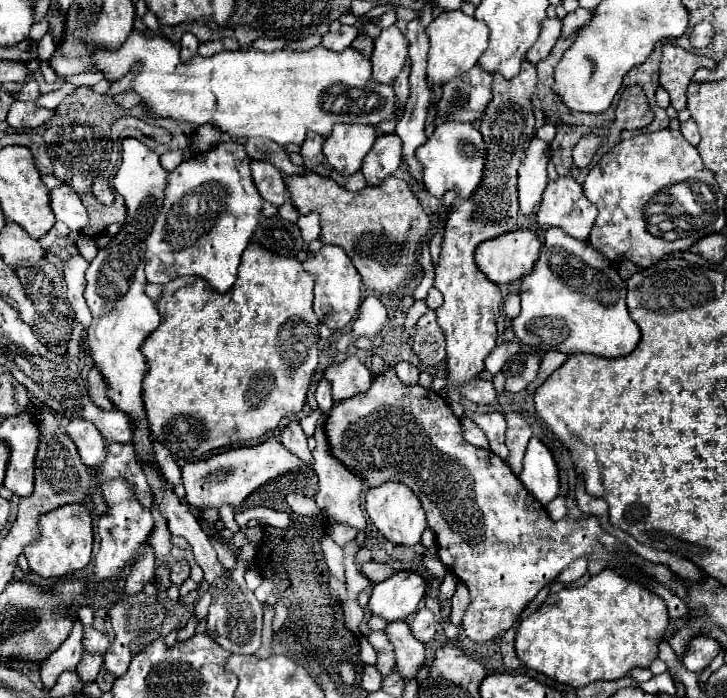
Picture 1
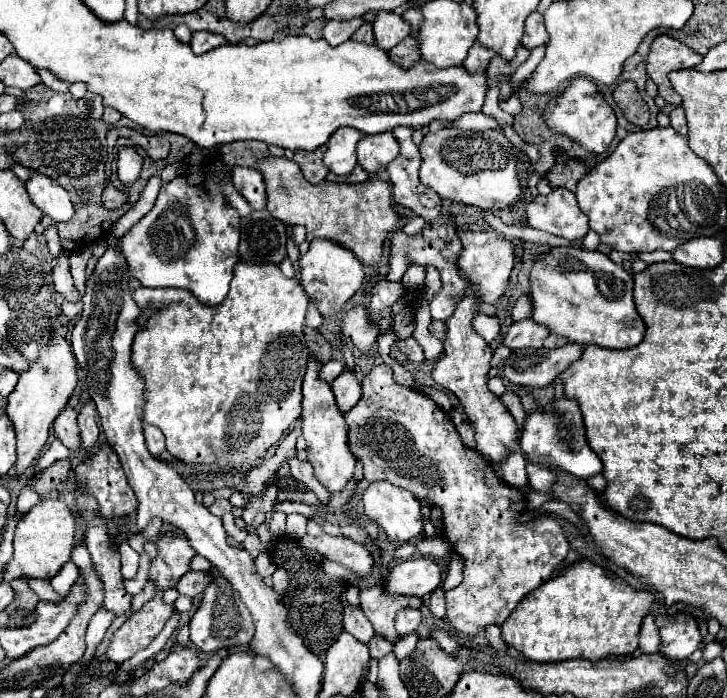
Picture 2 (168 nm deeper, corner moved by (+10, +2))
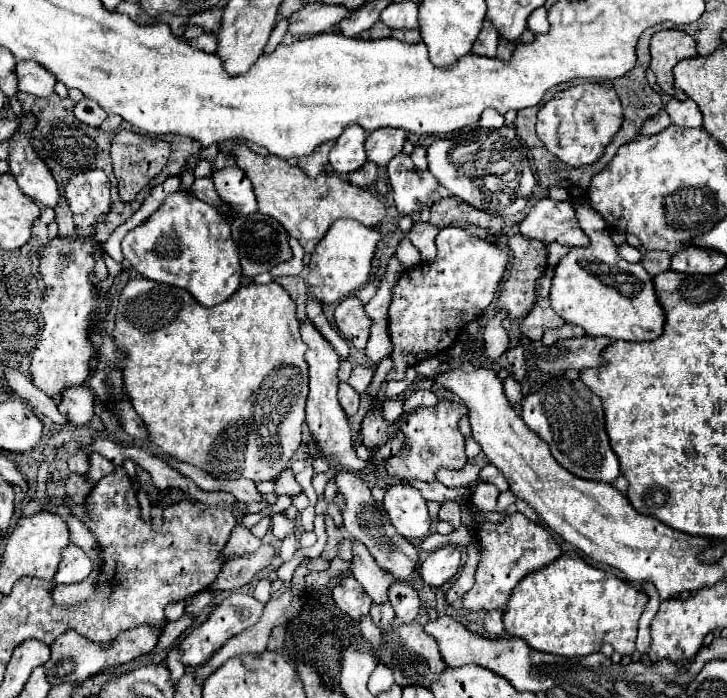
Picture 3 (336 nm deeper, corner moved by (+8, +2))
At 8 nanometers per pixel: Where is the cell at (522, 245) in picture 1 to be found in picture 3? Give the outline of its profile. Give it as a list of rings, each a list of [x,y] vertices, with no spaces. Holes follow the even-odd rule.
[[[456,226],[442,228],[436,236],[436,246],[438,246],[438,254],[434,262],[430,264],[420,262],[412,268],[406,268],[392,286],[392,302],[388,308],[388,332],[394,344],[392,354],[390,354],[394,366],[386,374],[386,382],[402,380],[410,366],[416,366],[420,360],[438,356],[446,352],[448,348],[452,348],[458,342],[458,334],[466,328],[466,324],[478,320],[488,308],[488,304],[494,300],[494,292],[508,264],[508,254],[500,250],[496,244],[470,236],[466,234],[466,230],[456,228]]]

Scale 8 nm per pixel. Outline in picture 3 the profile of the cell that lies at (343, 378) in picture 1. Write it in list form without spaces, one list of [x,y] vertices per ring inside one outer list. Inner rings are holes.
[[[340,384],[338,390],[338,398],[340,398],[340,406],[344,408],[344,412],[348,416],[354,416],[358,412],[358,404],[360,404],[360,396],[354,388],[350,388],[348,384]]]

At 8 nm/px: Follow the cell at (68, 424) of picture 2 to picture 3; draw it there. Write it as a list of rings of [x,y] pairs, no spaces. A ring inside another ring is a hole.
[[[70,386],[58,404],[60,414],[64,414],[70,424],[86,426],[94,418],[94,394],[88,386]]]

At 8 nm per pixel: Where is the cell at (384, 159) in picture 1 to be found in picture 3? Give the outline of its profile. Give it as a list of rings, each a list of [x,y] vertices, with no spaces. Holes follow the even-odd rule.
[[[382,128],[382,130],[370,132],[370,136],[366,140],[368,160],[376,162],[378,166],[386,166],[396,154],[402,152],[404,140],[406,140],[406,132],[404,130]]]

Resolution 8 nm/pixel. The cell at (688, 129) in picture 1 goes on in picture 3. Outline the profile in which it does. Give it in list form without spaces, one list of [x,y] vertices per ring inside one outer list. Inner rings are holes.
[[[672,98],[668,104],[666,104],[666,112],[672,120],[672,124],[676,126],[684,126],[684,128],[700,128],[702,126],[702,112],[698,108],[698,104],[694,100],[676,100]]]

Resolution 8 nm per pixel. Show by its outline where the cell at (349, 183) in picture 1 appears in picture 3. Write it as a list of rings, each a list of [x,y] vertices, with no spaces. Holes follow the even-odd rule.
[[[366,162],[360,170],[354,170],[354,172],[350,172],[346,178],[352,182],[352,184],[356,184],[356,186],[362,186],[362,188],[370,188],[374,182],[376,182],[376,170],[378,170],[378,166],[374,164],[374,162]]]

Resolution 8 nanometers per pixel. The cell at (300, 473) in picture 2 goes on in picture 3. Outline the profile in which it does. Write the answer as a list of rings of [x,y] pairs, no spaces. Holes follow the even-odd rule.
[[[338,472],[336,484],[338,484],[338,492],[346,500],[346,506],[342,508],[346,534],[350,538],[356,538],[356,540],[364,542],[382,570],[394,574],[398,580],[414,578],[414,574],[418,572],[418,566],[420,566],[418,546],[394,530],[394,526],[392,526],[392,522],[390,522],[390,518],[384,510],[384,504],[372,500],[368,484],[354,472]]]

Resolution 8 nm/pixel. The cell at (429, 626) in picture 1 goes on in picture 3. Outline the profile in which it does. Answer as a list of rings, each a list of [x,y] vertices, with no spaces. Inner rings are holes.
[[[396,580],[394,586],[390,586],[388,590],[388,600],[396,612],[398,624],[410,624],[416,620],[420,612],[420,598],[414,586]]]

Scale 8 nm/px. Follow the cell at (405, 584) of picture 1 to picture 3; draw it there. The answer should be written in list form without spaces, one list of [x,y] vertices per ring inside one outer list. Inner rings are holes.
[[[446,544],[446,546],[430,552],[424,558],[418,574],[426,586],[438,588],[438,586],[446,584],[458,572],[460,562],[462,562],[462,552],[456,546]]]

